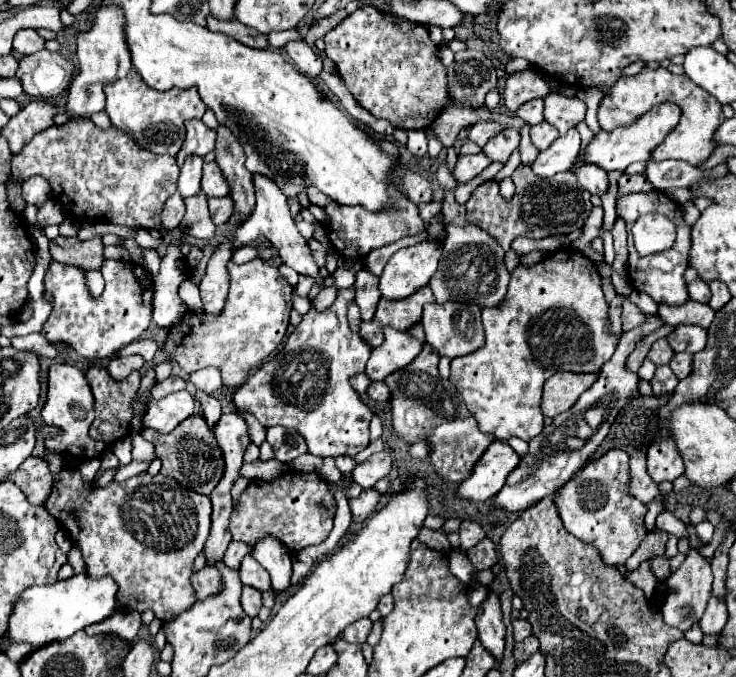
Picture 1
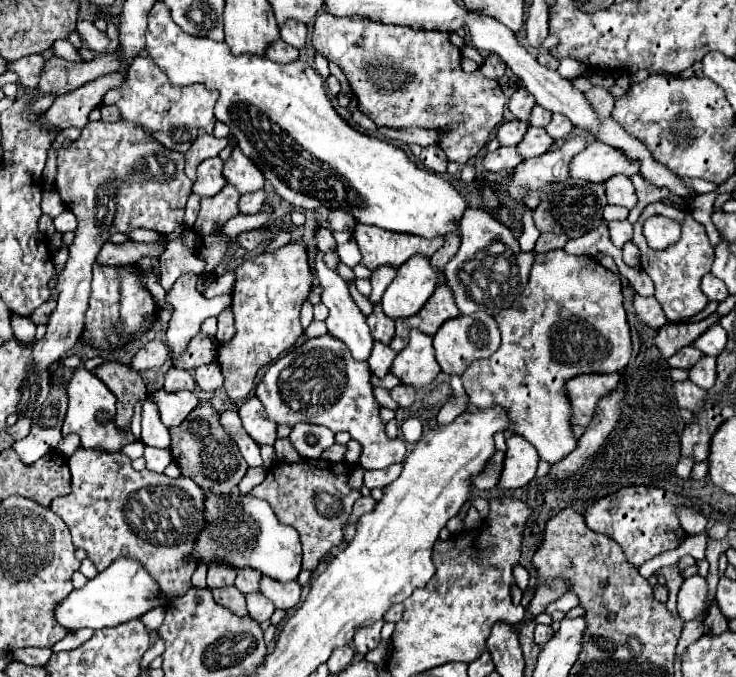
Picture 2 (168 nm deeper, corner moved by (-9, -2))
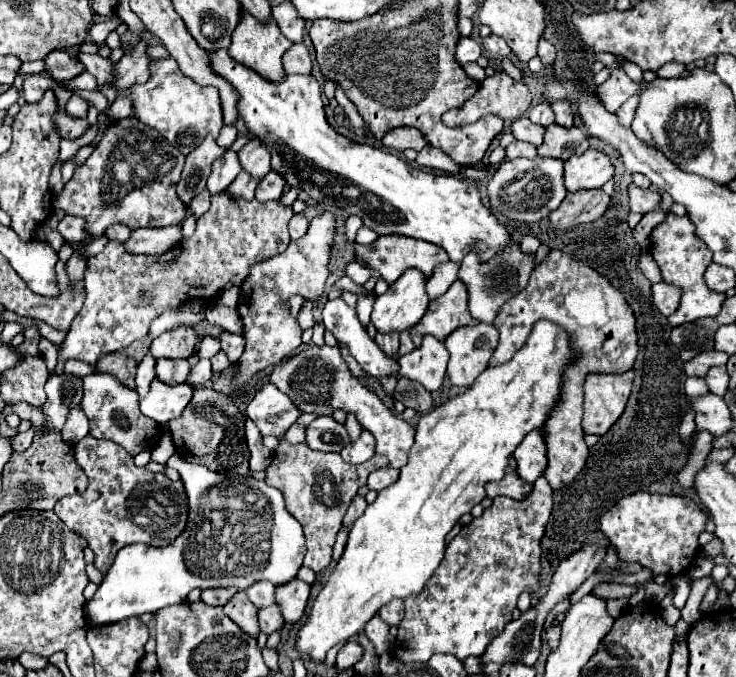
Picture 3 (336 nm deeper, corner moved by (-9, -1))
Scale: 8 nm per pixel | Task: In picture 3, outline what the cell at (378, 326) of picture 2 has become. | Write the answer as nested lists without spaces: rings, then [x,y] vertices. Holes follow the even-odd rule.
[[[377,332],[375,342],[377,342],[377,346],[379,346],[389,358],[397,356],[397,350],[399,350],[399,334],[397,334],[397,332],[391,332],[391,334],[381,334],[381,332]]]

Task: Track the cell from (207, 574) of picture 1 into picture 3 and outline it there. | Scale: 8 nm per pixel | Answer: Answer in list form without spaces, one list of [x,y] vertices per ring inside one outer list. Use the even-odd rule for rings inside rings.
[[[237,592],[225,606],[223,606],[225,614],[241,628],[245,630],[249,636],[257,638],[259,636],[259,626],[257,626],[257,608],[253,606],[253,602],[249,602],[245,592]]]

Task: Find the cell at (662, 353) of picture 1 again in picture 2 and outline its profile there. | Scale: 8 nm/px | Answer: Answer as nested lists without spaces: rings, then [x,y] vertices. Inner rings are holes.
[[[683,347],[681,351],[677,351],[677,355],[671,355],[667,361],[671,367],[677,367],[677,369],[689,369],[697,363],[697,359],[703,357],[703,353],[699,349],[693,349],[693,347]]]

